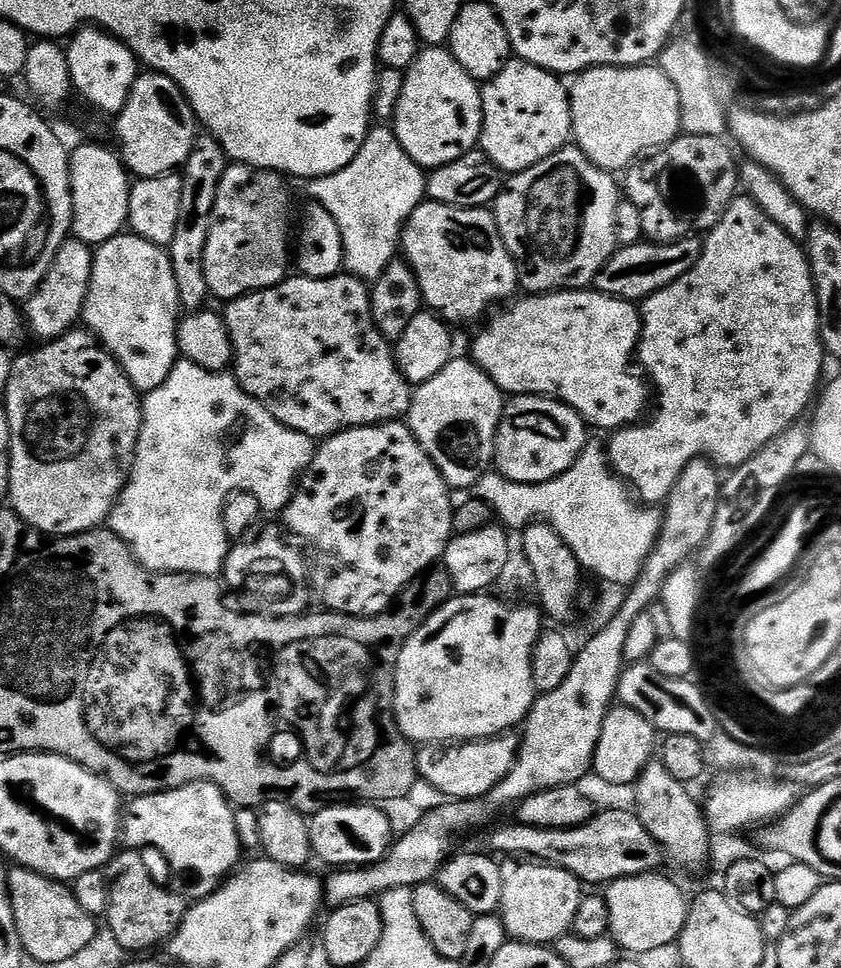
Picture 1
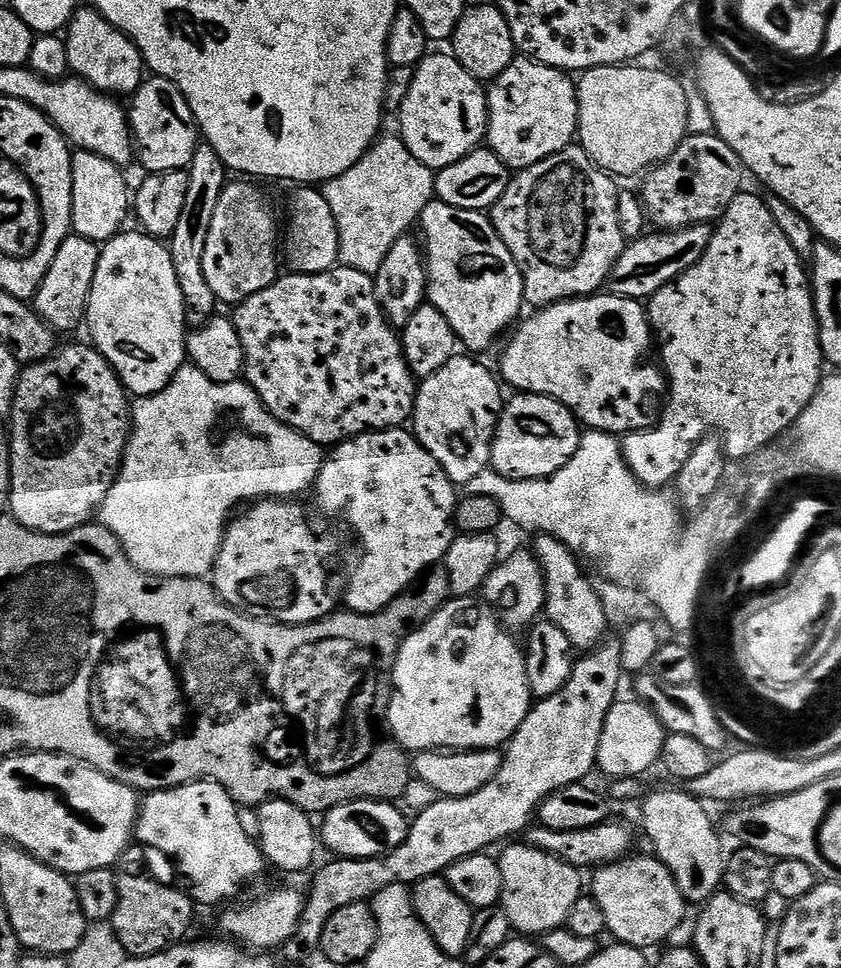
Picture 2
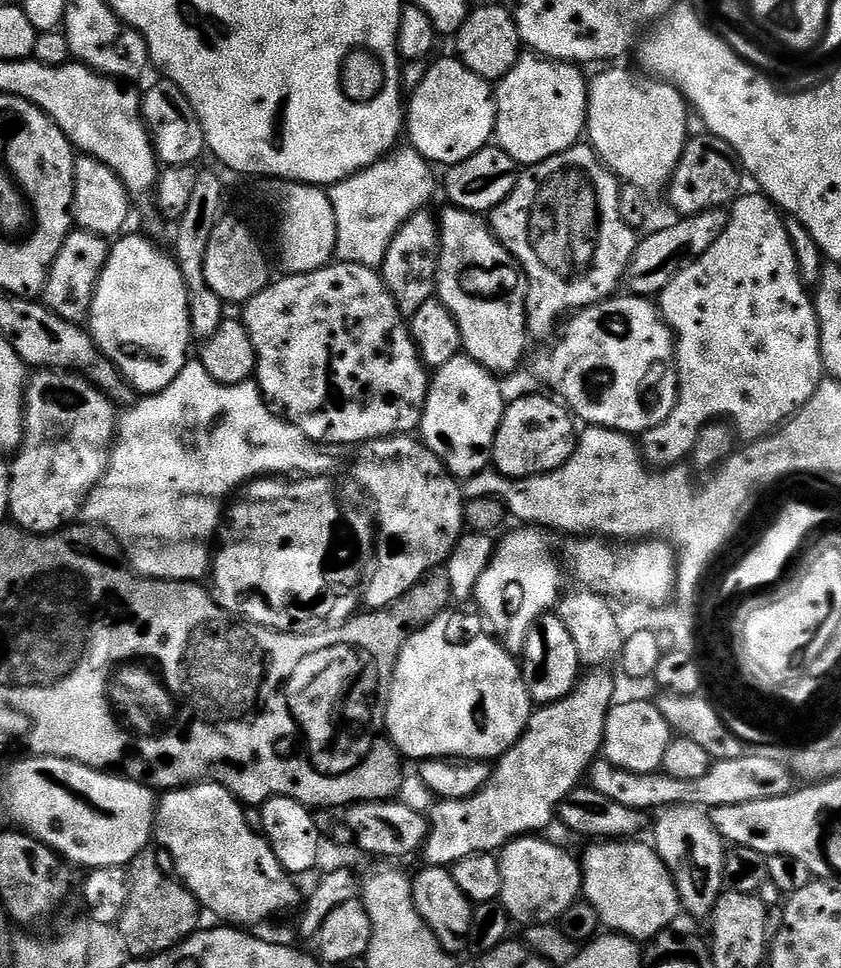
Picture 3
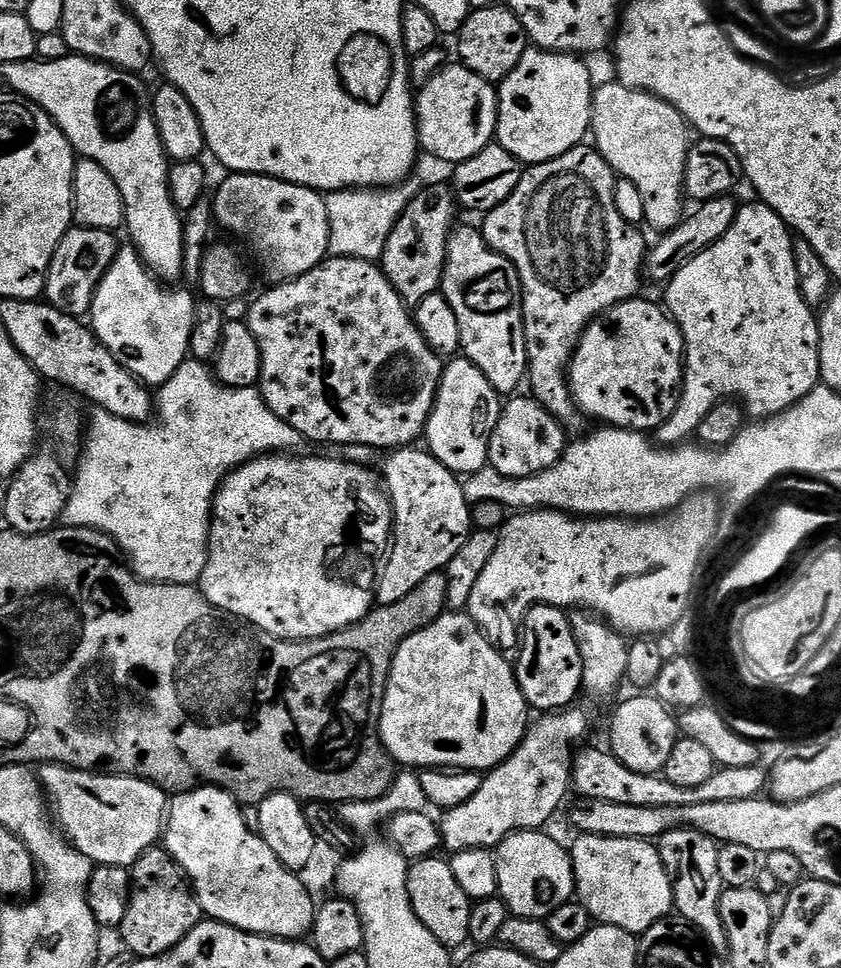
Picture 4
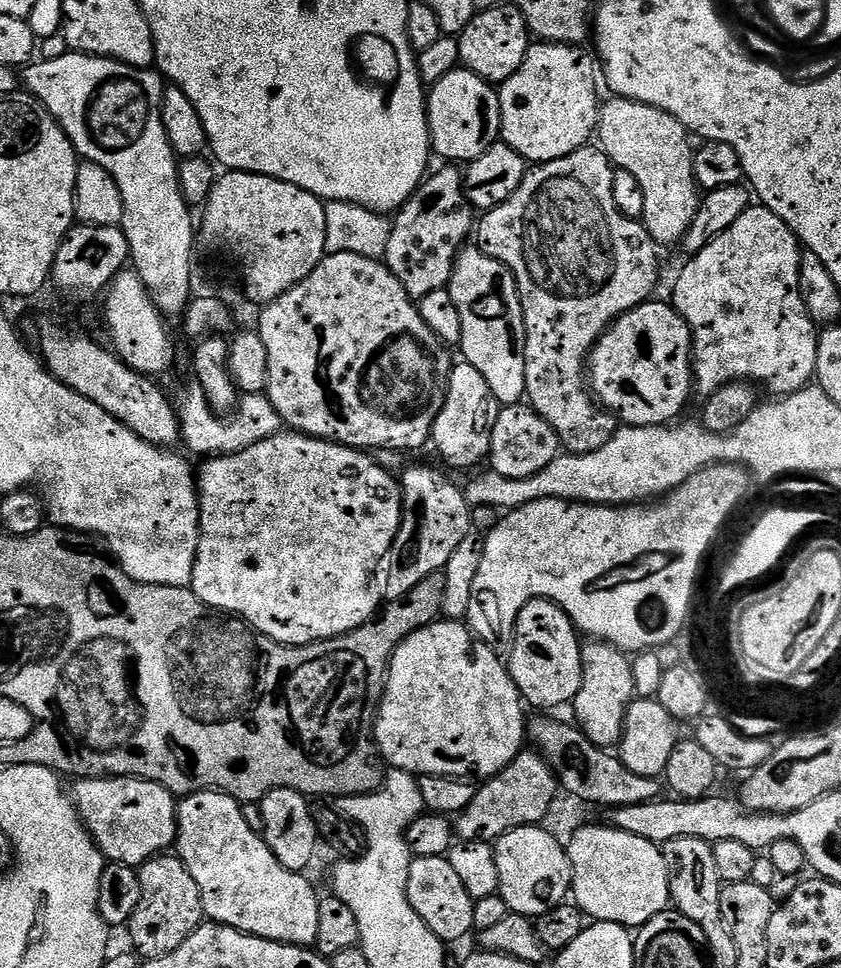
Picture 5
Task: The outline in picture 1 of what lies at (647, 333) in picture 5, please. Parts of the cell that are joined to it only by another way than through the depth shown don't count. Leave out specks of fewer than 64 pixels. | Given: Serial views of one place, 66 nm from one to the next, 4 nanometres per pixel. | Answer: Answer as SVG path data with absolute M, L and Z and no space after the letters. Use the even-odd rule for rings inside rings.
M599 290L542 292L523 298L525 300L517 299L509 312L497 311L497 316L477 334L470 353L475 364L499 386L501 392L512 396L535 394L561 400L593 429L619 430L635 425L648 408L650 393L649 385L628 369L634 364L640 343L637 305L631 300L606 296Z

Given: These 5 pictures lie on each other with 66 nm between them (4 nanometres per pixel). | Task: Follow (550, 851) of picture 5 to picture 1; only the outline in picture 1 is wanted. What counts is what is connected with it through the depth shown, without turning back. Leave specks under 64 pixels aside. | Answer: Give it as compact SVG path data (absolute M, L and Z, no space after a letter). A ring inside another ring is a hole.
M527 858L505 859L500 869L502 902L498 915L513 941L552 946L572 932L574 914L578 914L582 895L582 882L578 877L553 864L542 864Z

